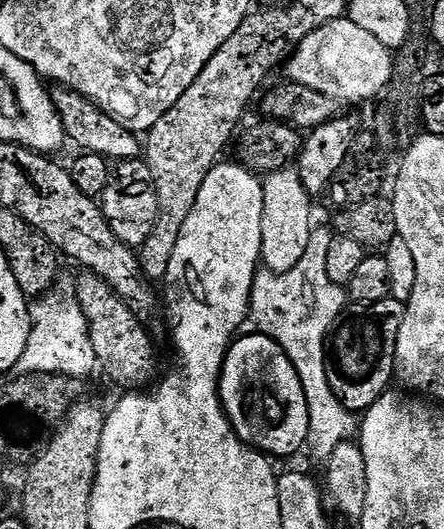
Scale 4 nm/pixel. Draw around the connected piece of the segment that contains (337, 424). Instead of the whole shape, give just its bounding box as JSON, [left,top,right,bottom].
[248,227,358,462]

